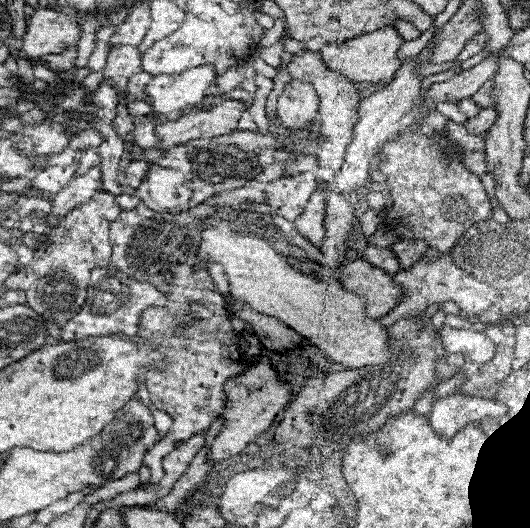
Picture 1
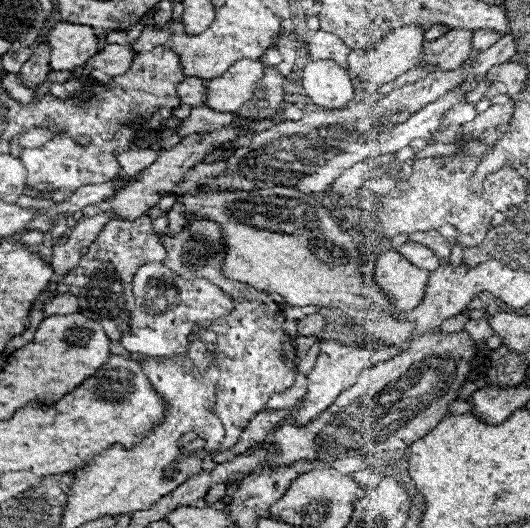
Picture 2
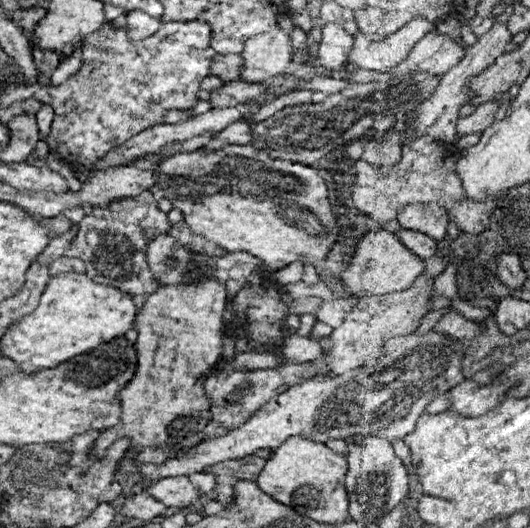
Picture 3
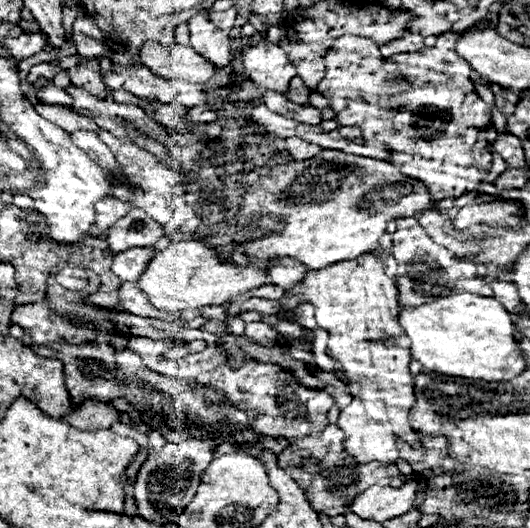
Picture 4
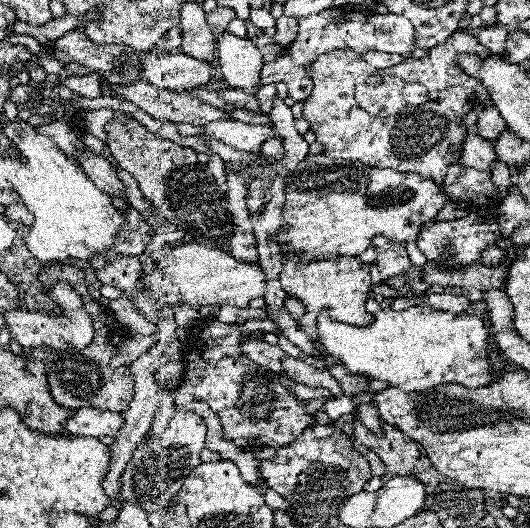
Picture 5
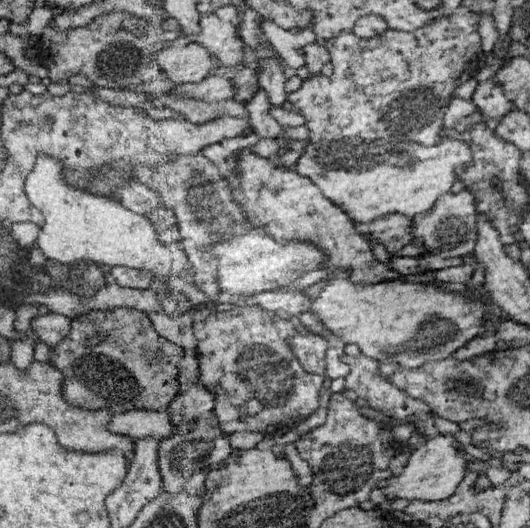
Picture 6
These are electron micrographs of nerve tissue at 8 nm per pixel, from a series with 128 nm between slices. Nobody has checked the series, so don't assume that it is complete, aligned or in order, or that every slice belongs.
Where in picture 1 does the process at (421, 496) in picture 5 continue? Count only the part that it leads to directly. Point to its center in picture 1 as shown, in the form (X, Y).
(148, 527)

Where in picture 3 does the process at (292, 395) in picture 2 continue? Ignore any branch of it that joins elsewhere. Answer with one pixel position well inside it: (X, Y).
(297, 350)

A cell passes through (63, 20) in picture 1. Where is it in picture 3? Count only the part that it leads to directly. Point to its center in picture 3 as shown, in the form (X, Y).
(69, 15)

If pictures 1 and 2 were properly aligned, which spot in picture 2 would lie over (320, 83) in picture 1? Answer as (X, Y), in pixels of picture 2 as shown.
(352, 77)

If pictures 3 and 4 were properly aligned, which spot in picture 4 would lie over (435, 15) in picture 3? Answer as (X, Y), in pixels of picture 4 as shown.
(119, 27)

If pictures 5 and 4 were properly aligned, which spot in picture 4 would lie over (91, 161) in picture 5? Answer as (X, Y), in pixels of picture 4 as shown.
(104, 157)

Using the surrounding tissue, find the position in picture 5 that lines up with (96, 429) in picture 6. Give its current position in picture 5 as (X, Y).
(71, 429)

